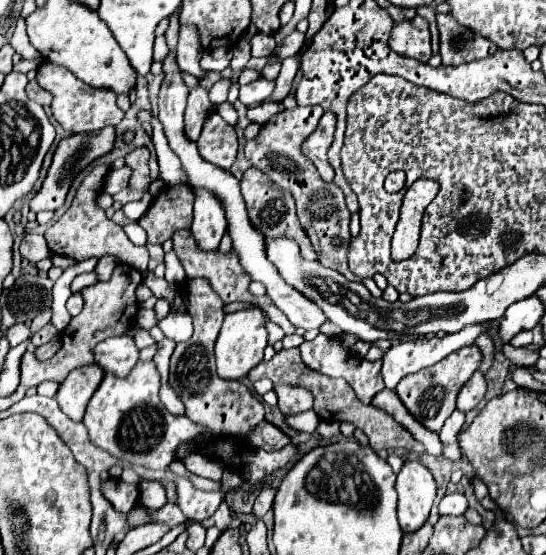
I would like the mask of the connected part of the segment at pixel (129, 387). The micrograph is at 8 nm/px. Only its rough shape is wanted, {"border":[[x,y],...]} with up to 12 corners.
{"border":[[152,361],[104,375],[84,415],[90,443],[166,469],[202,425],[158,399]]}

